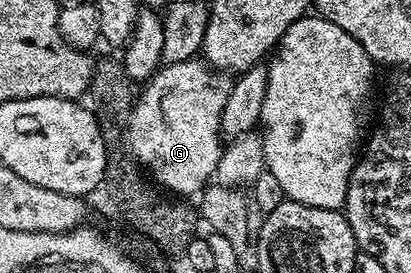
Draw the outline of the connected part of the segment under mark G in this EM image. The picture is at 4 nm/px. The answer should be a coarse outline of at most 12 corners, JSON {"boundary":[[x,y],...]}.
{"boundary":[[200,59],[161,64],[126,144],[161,190],[215,178],[232,81]]}

